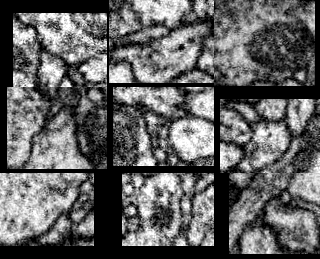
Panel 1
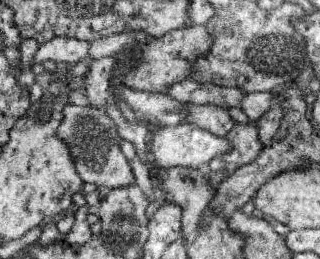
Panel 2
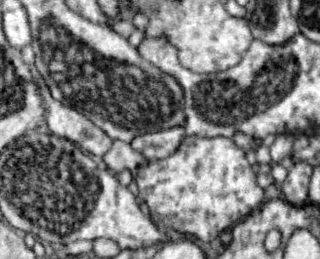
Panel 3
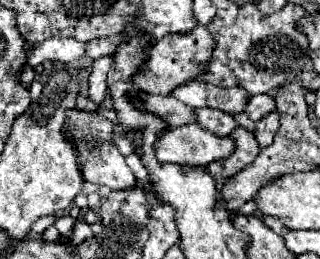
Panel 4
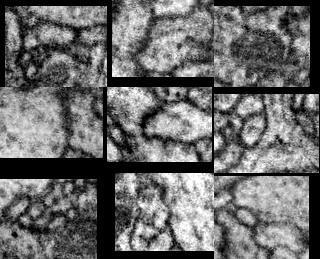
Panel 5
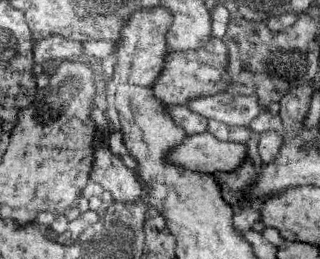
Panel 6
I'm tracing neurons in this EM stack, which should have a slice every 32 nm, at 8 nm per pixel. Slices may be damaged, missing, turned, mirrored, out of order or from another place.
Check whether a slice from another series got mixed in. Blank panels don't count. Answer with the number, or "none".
3

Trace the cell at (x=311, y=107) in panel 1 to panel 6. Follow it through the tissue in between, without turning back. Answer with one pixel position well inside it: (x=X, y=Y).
(x=270, y=144)

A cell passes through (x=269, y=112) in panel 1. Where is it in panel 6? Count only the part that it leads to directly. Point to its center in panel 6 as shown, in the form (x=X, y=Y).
(x=268, y=122)

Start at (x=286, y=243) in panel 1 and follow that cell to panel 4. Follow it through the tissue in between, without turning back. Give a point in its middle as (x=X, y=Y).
(x=267, y=256)

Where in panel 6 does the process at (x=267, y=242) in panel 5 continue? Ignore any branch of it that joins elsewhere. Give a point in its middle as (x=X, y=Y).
(x=292, y=255)

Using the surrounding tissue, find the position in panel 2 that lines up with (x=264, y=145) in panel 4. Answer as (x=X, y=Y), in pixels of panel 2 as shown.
(x=264, y=145)

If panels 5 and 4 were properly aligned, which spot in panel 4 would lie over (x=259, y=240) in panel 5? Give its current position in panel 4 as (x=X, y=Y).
(x=287, y=247)

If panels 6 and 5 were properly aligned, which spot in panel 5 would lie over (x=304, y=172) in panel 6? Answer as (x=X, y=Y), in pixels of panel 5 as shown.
(x=287, y=159)

